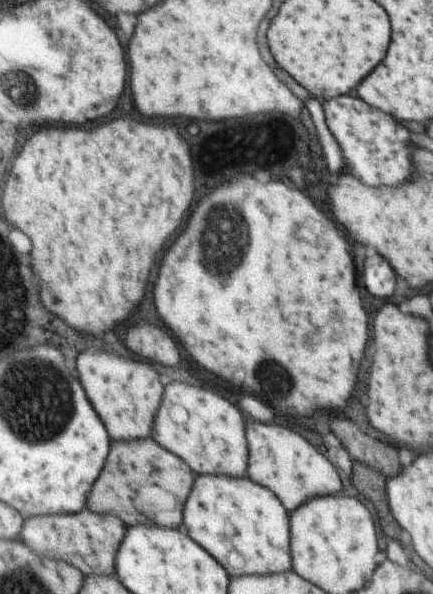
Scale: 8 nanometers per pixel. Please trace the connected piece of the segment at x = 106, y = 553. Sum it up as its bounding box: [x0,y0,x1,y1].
[20,508,123,575]

